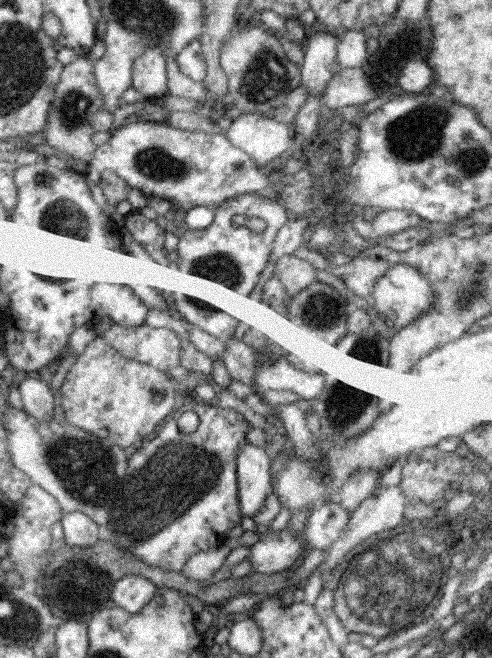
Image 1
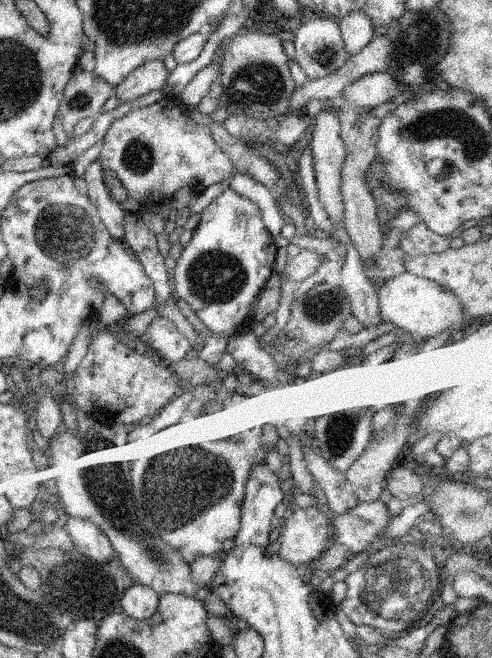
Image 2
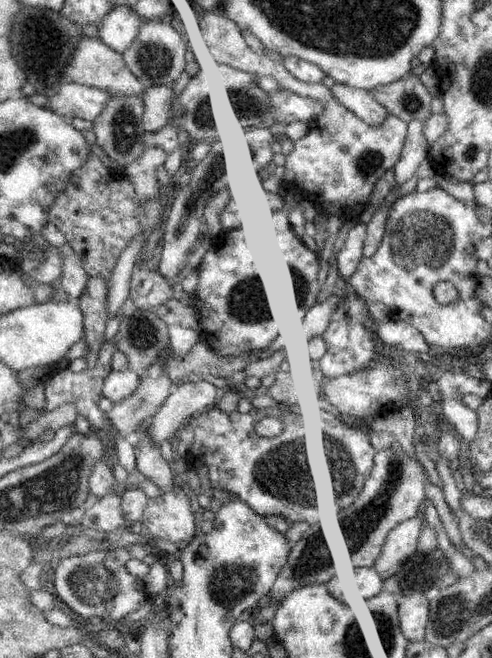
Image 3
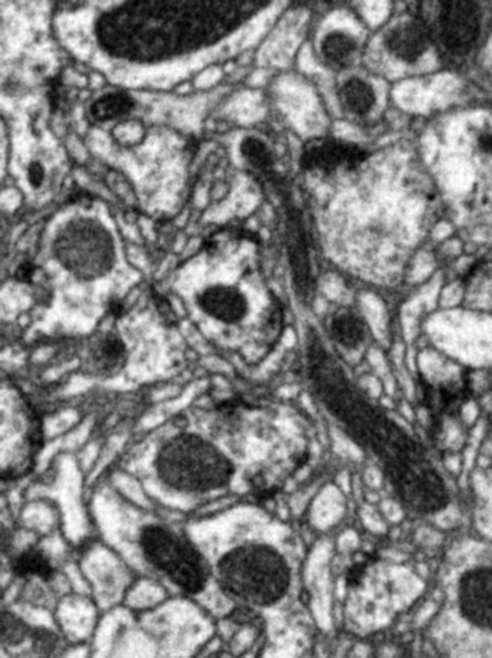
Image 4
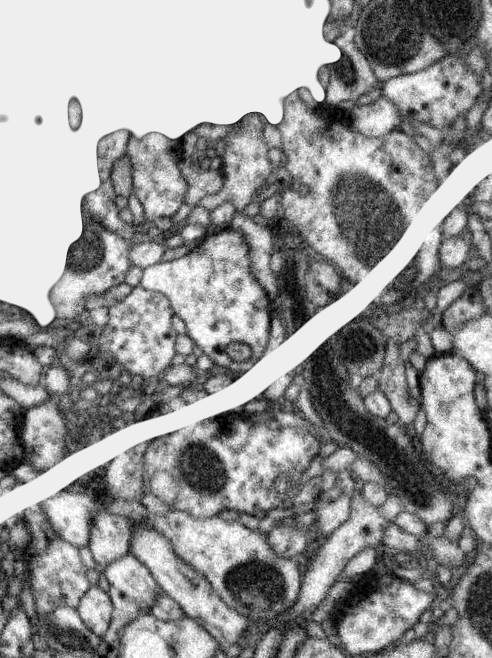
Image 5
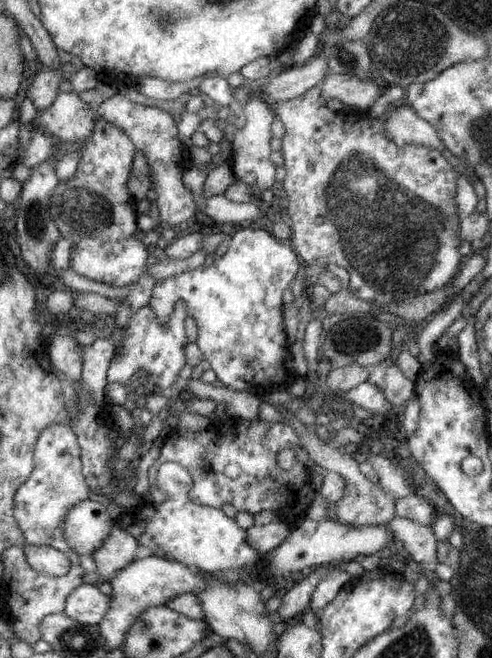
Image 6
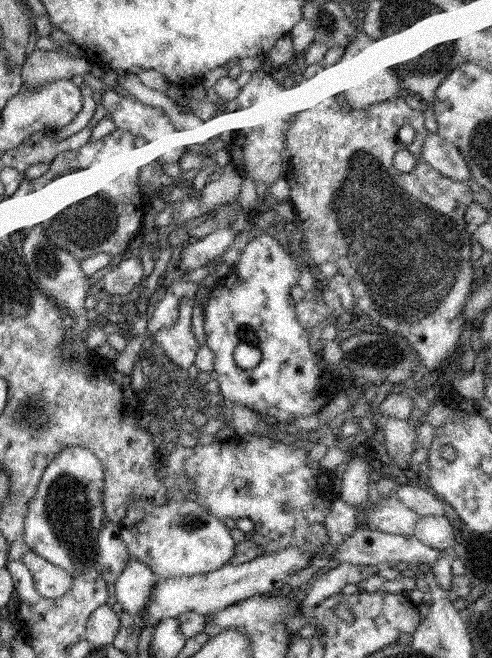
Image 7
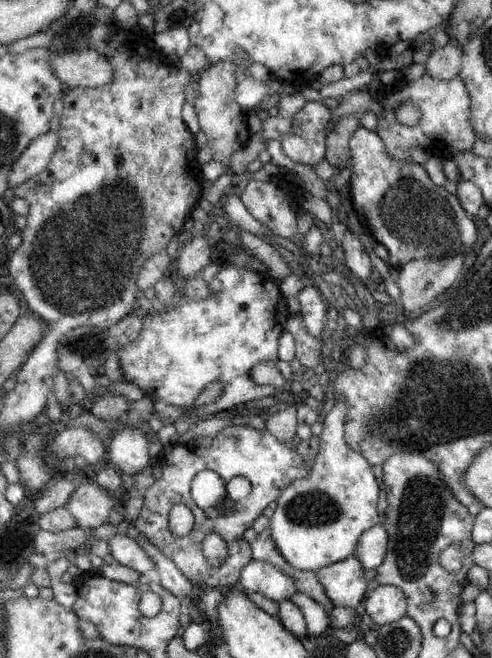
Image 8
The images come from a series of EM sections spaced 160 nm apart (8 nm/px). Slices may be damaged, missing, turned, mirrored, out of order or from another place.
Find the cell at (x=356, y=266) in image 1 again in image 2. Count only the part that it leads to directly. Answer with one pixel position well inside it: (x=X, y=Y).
(x=389, y=263)

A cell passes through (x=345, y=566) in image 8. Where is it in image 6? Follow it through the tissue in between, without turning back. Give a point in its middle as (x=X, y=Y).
(x=118, y=550)

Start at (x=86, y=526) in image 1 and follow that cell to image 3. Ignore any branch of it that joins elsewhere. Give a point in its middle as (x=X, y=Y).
(x=400, y=543)

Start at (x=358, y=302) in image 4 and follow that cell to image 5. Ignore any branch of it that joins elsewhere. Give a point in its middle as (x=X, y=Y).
(x=393, y=381)

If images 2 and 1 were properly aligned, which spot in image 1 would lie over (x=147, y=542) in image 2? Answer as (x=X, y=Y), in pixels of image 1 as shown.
(x=140, y=537)

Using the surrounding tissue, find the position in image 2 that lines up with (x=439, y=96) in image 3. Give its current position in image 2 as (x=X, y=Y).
(x=65, y=95)

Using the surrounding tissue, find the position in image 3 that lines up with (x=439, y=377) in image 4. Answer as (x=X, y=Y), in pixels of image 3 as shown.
(x=43, y=381)

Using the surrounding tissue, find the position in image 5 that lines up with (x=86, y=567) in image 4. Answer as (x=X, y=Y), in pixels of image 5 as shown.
(x=100, y=565)

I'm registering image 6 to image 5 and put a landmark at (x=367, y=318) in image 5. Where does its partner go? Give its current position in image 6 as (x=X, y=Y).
(x=361, y=307)

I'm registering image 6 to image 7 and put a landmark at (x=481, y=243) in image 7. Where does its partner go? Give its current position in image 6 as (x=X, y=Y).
(x=479, y=226)

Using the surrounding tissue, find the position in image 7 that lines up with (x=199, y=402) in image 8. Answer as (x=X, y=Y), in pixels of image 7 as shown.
(x=300, y=418)

